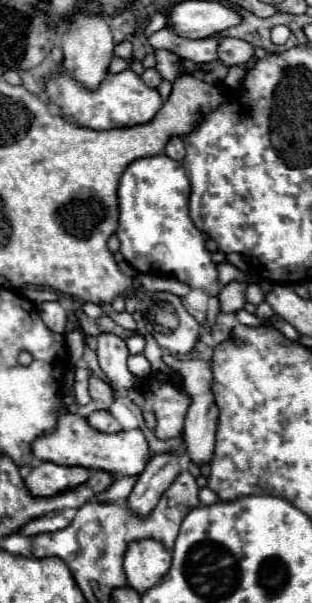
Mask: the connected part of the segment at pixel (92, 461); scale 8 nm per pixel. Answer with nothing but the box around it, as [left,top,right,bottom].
[31,413,149,477]

